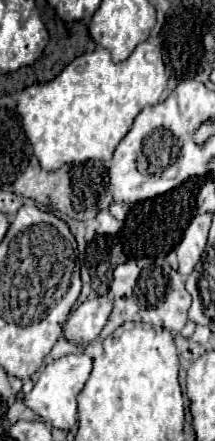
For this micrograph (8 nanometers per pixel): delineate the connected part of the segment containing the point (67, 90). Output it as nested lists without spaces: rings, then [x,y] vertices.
[[[138,44],[120,64],[112,62],[106,48],[96,48],[74,58],[54,80],[26,86],[16,98],[16,108],[40,166],[52,172],[72,162],[110,160],[138,112],[162,100],[166,82],[162,52],[154,44]]]

